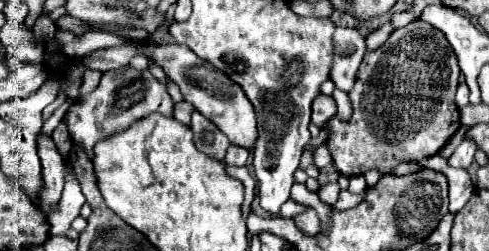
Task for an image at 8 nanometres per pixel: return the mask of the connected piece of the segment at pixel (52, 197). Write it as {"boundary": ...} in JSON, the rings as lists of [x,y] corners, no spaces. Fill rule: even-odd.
{"boundary":[[[43,134],[39,136],[37,150],[41,158],[41,182],[45,182],[45,198],[41,198],[39,210],[49,216],[49,208],[59,202],[63,192],[63,158],[57,152],[53,140]]]}

